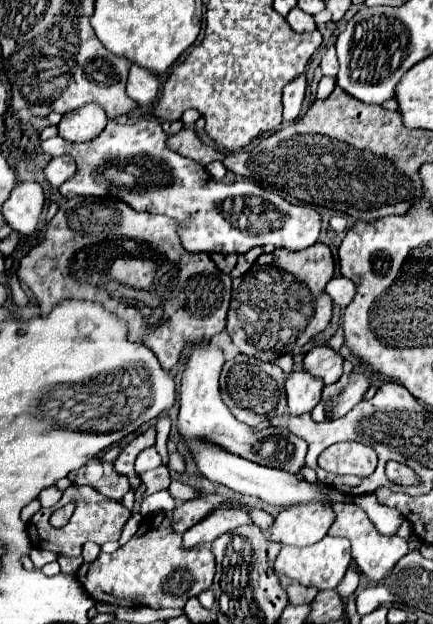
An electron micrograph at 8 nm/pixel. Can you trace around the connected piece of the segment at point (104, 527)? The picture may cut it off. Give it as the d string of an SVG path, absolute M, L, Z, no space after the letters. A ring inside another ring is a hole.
M71 485L63 491L63 497L61 501L51 507L51 509L39 509L31 519L29 519L29 525L27 525L27 533L29 533L29 539L31 539L31 545L35 549L45 549L45 551L53 551L57 555L65 555L65 557L79 557L81 555L81 547L87 543L87 541L93 541L97 545L103 545L107 541L119 541L121 537L121 531L123 531L123 525L127 523L127 519L131 517L129 509L125 509L121 503L113 501L113 499L107 499L107 497L101 497L101 493L89 485ZM67 503L75 503L75 513L73 517L69 519L69 523L61 529L55 529L49 525L49 515L67 505Z

